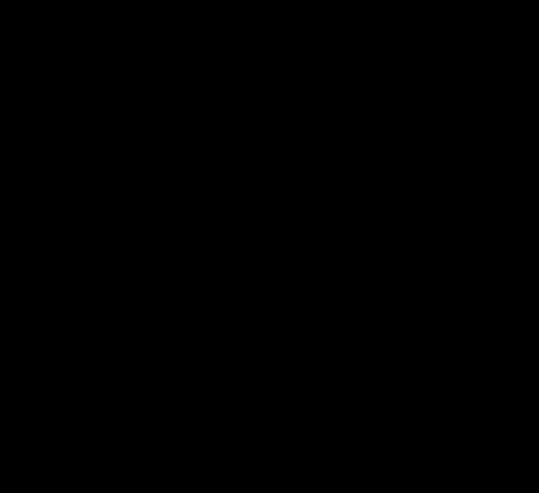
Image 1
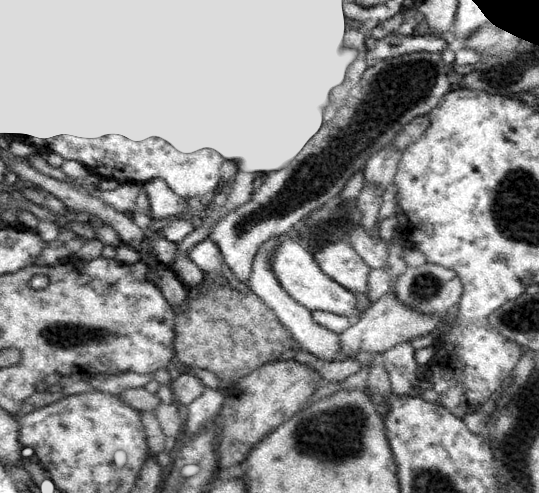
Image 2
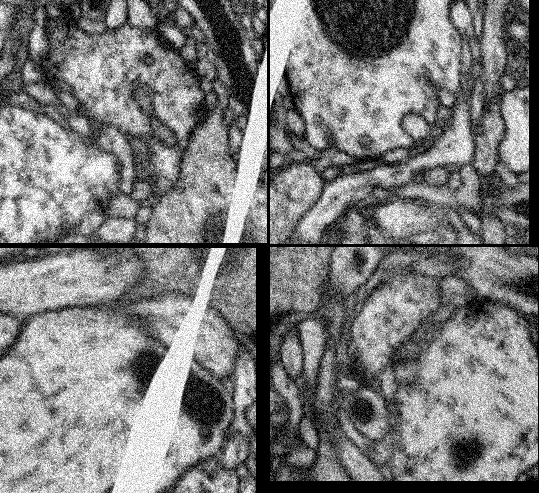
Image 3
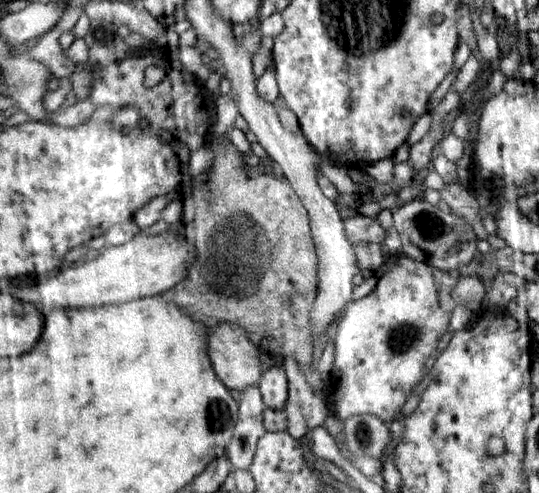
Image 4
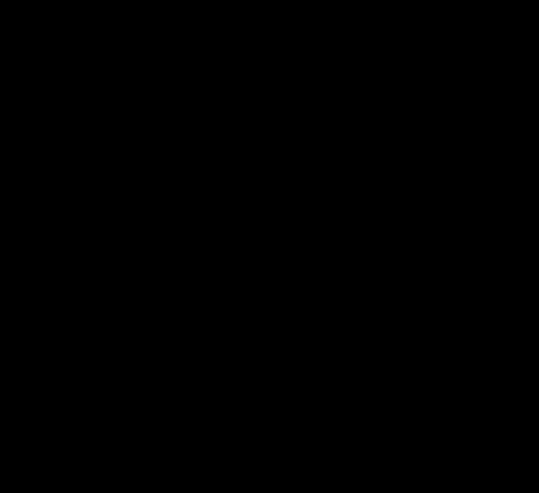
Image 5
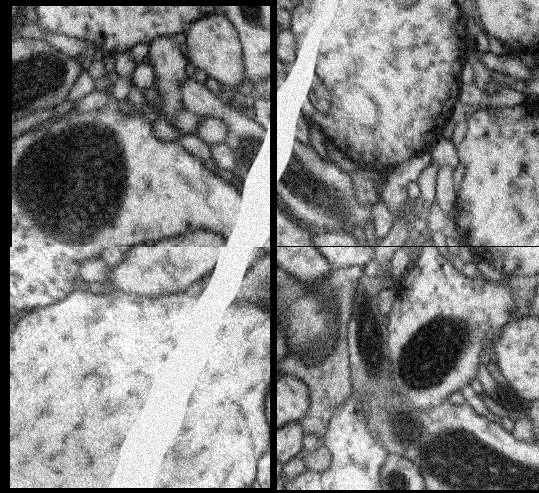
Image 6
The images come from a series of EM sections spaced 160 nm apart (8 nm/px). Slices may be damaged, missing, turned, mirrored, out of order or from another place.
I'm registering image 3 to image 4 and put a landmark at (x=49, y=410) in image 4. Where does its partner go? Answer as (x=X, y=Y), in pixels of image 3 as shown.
(x=18, y=413)

